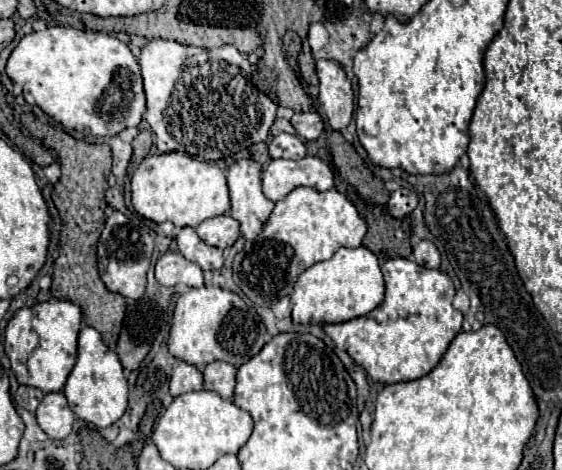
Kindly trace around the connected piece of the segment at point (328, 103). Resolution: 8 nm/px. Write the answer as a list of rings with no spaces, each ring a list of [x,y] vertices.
[[[319,60],[319,104],[333,130],[345,130],[353,116],[353,84],[337,60]]]

